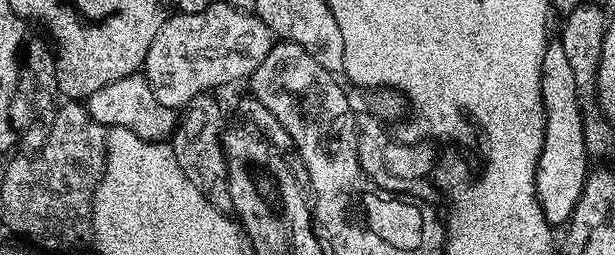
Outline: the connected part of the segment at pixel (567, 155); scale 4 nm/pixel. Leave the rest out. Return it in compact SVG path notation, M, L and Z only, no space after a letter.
M560 39L550 40L543 51L541 101L545 104L545 138L537 160L537 198L549 224L565 227L581 199L585 178L589 176L591 168L591 158L585 142L583 101L577 92L575 71L571 71L571 63L567 60Z

